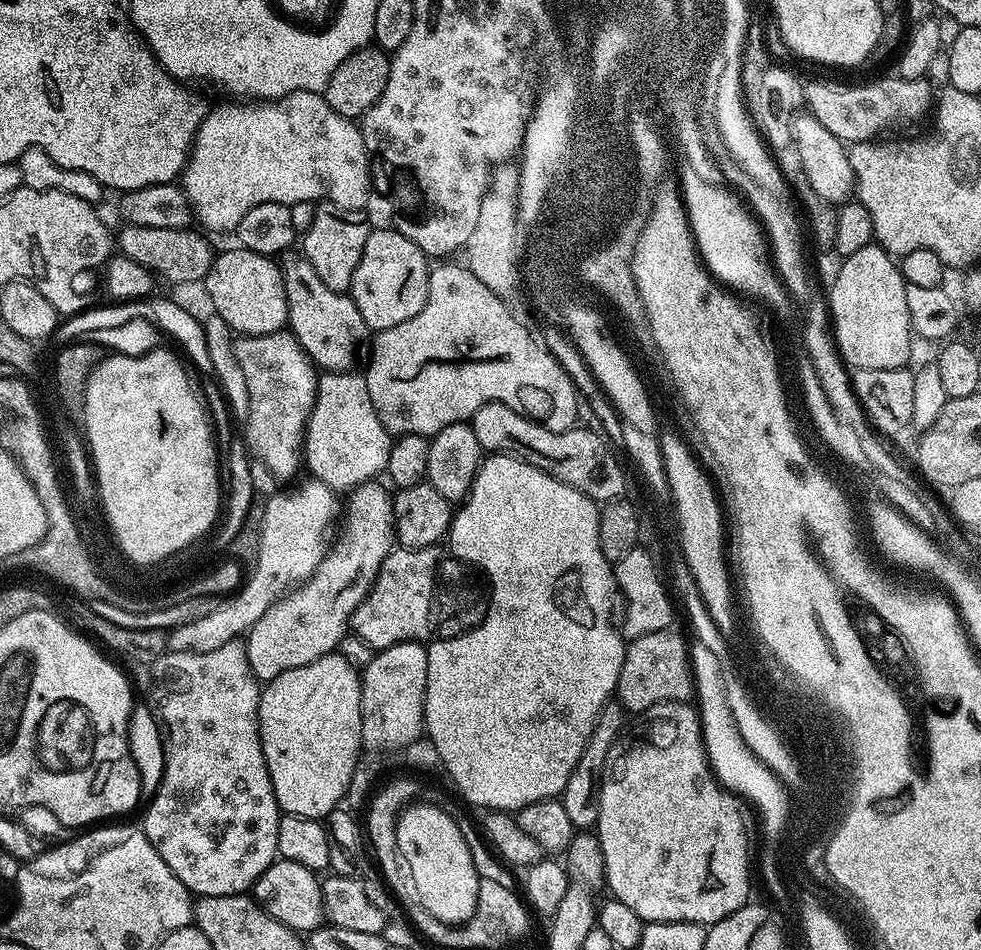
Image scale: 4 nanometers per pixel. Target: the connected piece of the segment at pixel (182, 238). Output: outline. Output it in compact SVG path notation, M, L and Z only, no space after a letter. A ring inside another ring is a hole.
M127 225L122 230L121 236L118 236L118 246L121 253L149 271L160 275L162 278L164 276L172 282L186 284L203 281L216 257L216 252L212 250L209 242L200 233L194 231L194 228L134 227Z

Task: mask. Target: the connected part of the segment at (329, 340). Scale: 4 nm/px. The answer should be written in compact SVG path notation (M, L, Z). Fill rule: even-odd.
M303 258L292 260L283 265L284 289L288 303L288 323L293 336L296 337L304 353L312 359L317 369L329 372L345 372L352 368L356 360L356 351L360 343L369 335L369 328L358 314L358 306L351 295L335 292L318 278L314 266Z

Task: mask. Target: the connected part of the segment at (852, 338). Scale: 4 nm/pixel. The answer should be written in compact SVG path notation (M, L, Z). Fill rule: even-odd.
M873 242L862 250L858 250L858 254L850 254L843 261L844 264L836 272L836 277L832 280L832 308L830 304L830 320L834 325L834 339L836 347L845 363L853 369L869 368L870 370L890 370L891 368L905 367L909 362L908 359L912 356L912 340L914 341L914 333L912 323L910 322L910 314L906 310L906 284L904 276L901 274L897 261L888 255L886 249L880 247L879 244Z

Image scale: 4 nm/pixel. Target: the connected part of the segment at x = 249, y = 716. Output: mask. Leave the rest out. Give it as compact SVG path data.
M235 639L209 652L169 650L150 665L150 672L150 704L166 733L165 768L144 816L142 831L189 893L197 897L247 893L277 859L278 822L282 815L262 754L258 718L262 684L250 670L247 647Z

